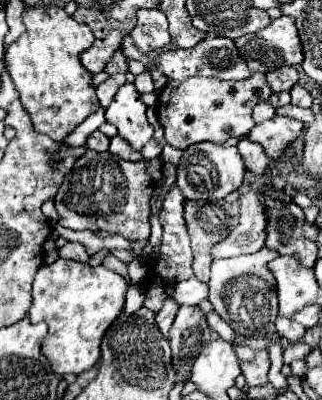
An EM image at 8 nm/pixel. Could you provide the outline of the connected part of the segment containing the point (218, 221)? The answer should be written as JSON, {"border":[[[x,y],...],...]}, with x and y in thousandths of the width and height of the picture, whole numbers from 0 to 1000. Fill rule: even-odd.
{"border":[[[742,480],[711,485],[705,495],[680,500],[680,505],[575,505],[575,545],[581,545],[581,570],[587,570],[587,590],[593,590],[593,620],[599,620],[599,680],[612,690],[612,700],[624,705],[649,705],[649,665],[655,665],[655,620],[668,610],[680,610],[686,600],[699,600],[717,580],[717,570],[730,570],[742,560]]]}

